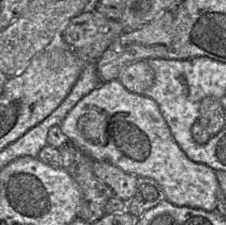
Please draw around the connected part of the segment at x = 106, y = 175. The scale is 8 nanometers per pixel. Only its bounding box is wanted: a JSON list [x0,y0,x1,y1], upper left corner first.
[93,161,137,202]

